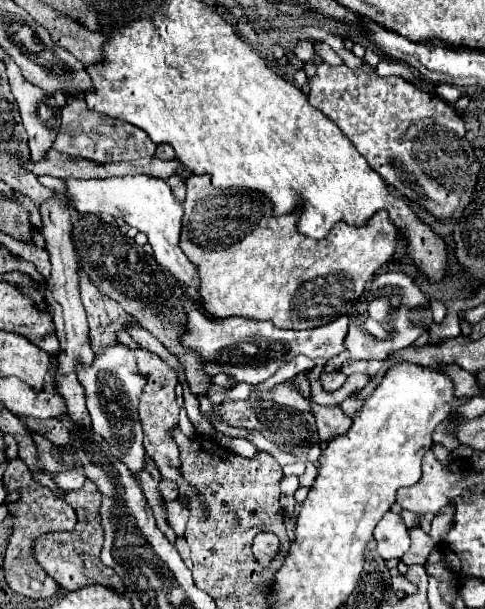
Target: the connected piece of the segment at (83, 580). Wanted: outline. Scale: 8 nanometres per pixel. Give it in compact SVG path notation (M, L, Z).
M85 481L85 485L77 491L65 491L65 501L73 505L77 511L77 525L73 531L59 531L59 533L45 533L37 537L33 545L33 557L39 563L39 567L53 577L65 591L75 591L85 585L107 585L117 591L123 591L123 581L113 569L105 567L99 559L101 545L103 545L103 527L101 527L101 517L99 517L99 505L101 505L101 493L99 489L91 483Z

